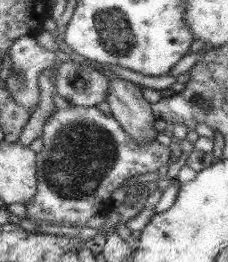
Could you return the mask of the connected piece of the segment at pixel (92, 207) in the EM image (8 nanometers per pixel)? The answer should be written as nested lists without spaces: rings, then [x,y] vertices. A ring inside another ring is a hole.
[[[69,104],[66,108],[57,108],[46,117],[40,137],[44,148],[36,154],[37,194],[23,205],[28,209],[30,219],[40,219],[41,222],[69,222],[73,227],[85,227],[95,215],[112,211],[111,194],[125,180],[135,175],[153,173],[172,161],[169,146],[156,139],[149,143],[136,143],[121,129],[121,124],[110,112],[103,112],[97,106]]]

